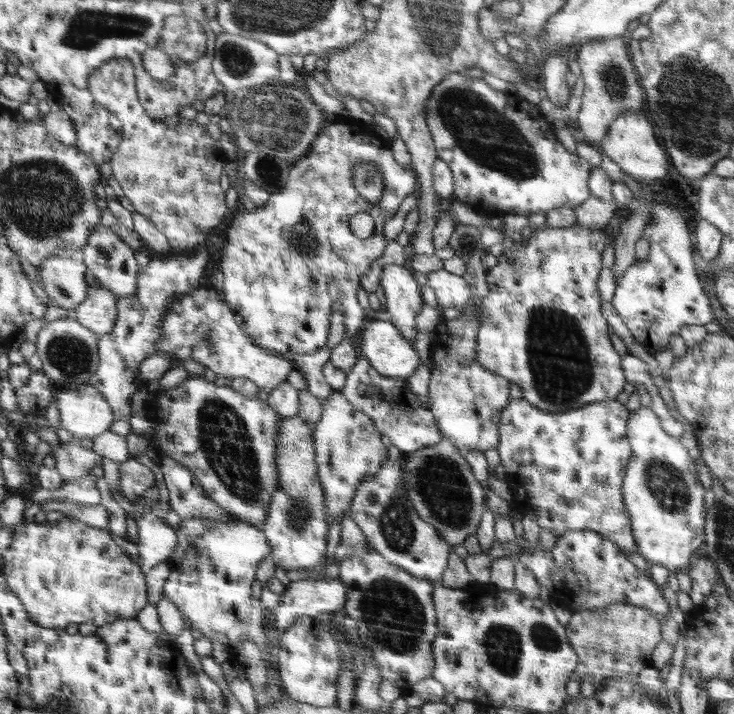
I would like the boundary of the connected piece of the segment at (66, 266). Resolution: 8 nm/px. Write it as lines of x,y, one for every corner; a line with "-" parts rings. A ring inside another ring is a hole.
61,248
37,270
51,304
73,310
87,297
87,268
82,250

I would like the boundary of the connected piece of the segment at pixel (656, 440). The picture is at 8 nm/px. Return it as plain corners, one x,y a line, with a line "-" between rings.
640,407
629,413
626,430
632,456
625,468
622,490
623,501
631,518
637,553
641,554
649,565
661,564
671,571
686,570
705,544
705,489
698,480
695,461
688,455
688,449
680,440
670,436
662,428
658,416
650,408

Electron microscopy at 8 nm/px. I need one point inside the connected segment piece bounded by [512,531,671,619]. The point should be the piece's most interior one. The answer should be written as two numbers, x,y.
584,570

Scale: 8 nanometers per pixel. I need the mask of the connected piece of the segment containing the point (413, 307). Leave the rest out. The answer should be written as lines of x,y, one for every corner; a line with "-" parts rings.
394,264
384,266
382,277
380,277
380,294
387,300
385,307
394,326
401,332
401,335
410,343
414,343
417,337
416,317
424,302
420,292
421,286
416,282
413,271
407,266
396,266

